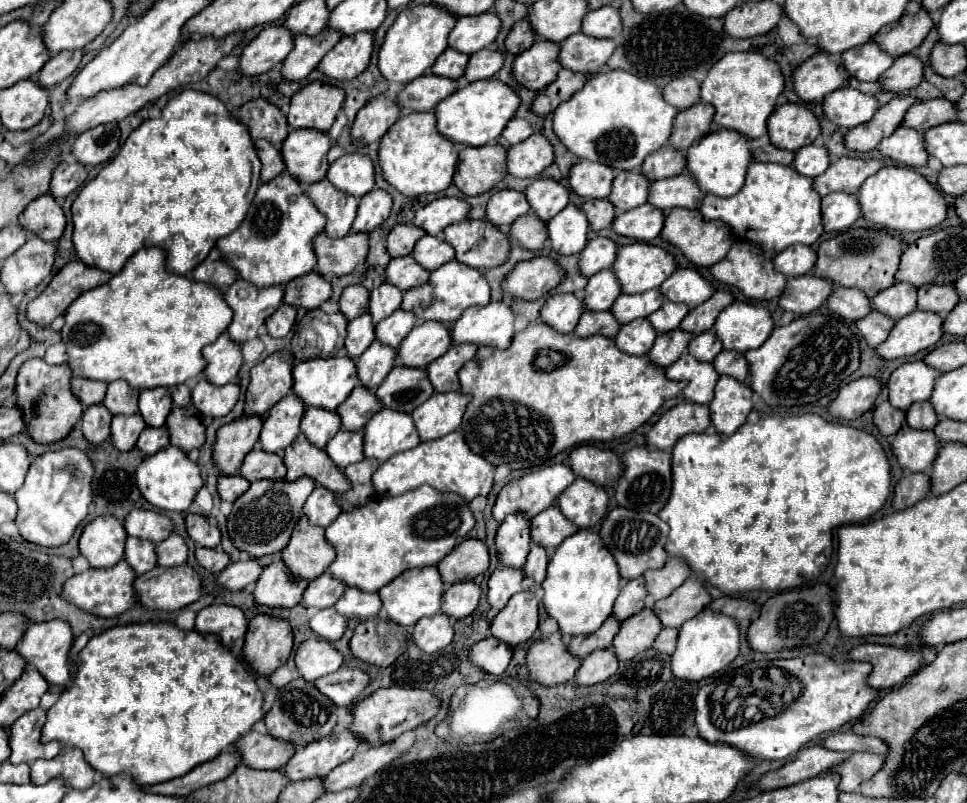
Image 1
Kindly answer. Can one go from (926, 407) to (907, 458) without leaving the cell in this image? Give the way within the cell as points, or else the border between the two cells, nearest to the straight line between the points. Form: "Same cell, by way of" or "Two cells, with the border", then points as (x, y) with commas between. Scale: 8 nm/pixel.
Two cells, with the border (906, 423), (907, 425), (910, 425), (912, 428), (917, 428), (918, 430), (933, 429)

